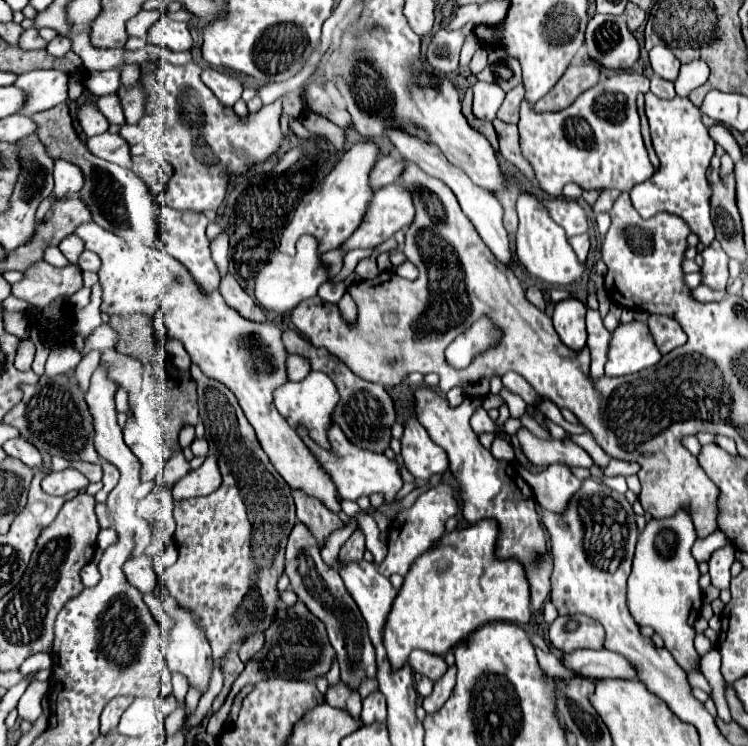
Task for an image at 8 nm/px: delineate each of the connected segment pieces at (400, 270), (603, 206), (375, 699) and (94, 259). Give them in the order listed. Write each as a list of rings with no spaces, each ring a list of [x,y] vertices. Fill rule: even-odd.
[[[408,260],[400,264],[398,268],[394,268],[394,272],[396,272],[398,276],[402,276],[402,278],[408,278],[408,280],[414,280],[414,278],[418,276],[418,270],[416,270],[416,266],[414,266],[414,264]]]
[[[616,189],[603,190],[593,207],[594,212],[596,214],[601,212],[609,212],[614,201],[619,197],[620,194],[621,191]]]
[[[372,692],[362,700],[362,714],[360,714],[364,724],[372,722],[382,722],[386,720],[386,710],[384,710],[384,698],[380,698],[380,692]]]
[[[84,250],[82,252],[82,256],[80,256],[80,260],[78,260],[78,264],[80,264],[80,268],[82,270],[88,270],[88,272],[98,272],[98,268],[100,268],[100,260],[98,260],[98,256],[94,254],[94,252],[90,252],[90,250]]]

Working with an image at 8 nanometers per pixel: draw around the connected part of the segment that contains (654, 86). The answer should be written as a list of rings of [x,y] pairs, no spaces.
[[[654,76],[650,80],[650,92],[656,94],[658,98],[664,98],[664,100],[672,100],[676,96],[674,92],[674,84],[668,82],[668,80],[660,80],[658,76]]]

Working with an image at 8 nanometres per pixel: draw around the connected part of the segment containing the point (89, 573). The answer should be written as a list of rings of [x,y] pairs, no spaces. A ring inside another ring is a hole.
[[[94,562],[86,564],[80,572],[80,578],[82,578],[82,584],[84,586],[94,586],[98,580],[100,580],[100,572],[98,572],[98,566]]]

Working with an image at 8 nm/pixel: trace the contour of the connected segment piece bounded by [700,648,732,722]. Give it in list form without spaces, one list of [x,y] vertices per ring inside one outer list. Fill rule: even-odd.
[[[716,648],[712,652],[708,652],[706,656],[702,656],[700,670],[702,670],[702,674],[706,676],[706,680],[712,686],[712,700],[714,700],[714,704],[718,708],[718,716],[724,722],[730,722],[732,716],[730,716],[728,704],[724,700],[724,680],[722,680],[722,674],[720,674],[720,654],[718,654]]]

